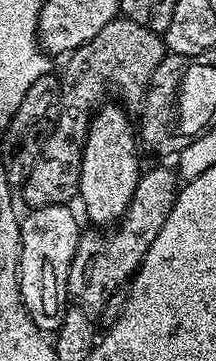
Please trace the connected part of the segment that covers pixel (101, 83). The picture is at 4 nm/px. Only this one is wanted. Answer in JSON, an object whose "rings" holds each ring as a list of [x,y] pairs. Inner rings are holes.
{"rings":[[[121,16],[104,24],[104,28],[100,28],[92,40],[70,51],[65,59],[66,67],[60,70],[62,113],[54,123],[54,130],[44,144],[42,155],[36,160],[36,168],[32,168],[32,176],[28,176],[26,183],[20,187],[27,207],[64,206],[78,198],[84,144],[88,140],[90,119],[95,110],[107,101],[106,93],[110,86],[118,89],[123,103],[141,103],[156,68],[167,53],[163,35]]]}

